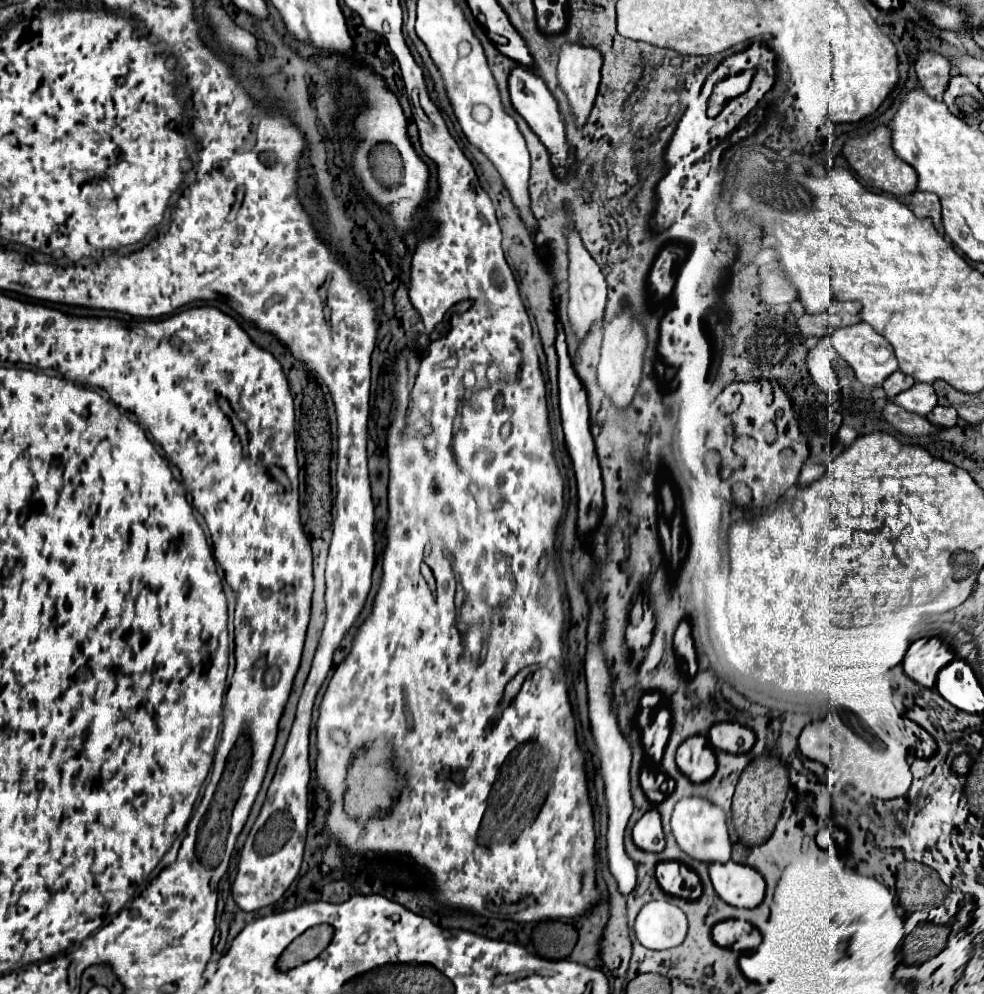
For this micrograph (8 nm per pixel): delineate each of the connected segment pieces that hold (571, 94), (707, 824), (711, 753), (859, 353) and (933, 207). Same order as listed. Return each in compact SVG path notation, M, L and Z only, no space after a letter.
M564 45L558 63L558 83L570 103L570 117L576 127L584 127L598 95L602 57L596 49Z
M700 797L680 799L674 807L674 813L672 813L672 835L678 843L678 847L696 861L724 863L730 859L732 843L728 837L724 811L720 807L716 807L714 803L710 803L708 799L700 799Z
M692 735L678 747L676 765L690 781L702 783L716 771L716 751L704 735Z
M856 323L850 327L836 329L828 335L828 339L836 349L836 353L852 367L856 379L864 385L880 385L890 373L898 369L898 361L894 357L892 345L884 337L880 337L868 323Z
M914 191L906 197L902 197L902 203L906 203L914 215L918 217L930 217L934 221L934 227L940 229L942 223L940 223L940 201L934 193L926 193L926 191Z

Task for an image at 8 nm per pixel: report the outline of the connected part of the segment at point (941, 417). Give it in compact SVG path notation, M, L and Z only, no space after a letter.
M934 407L926 419L936 427L952 427L956 425L956 409L952 407Z

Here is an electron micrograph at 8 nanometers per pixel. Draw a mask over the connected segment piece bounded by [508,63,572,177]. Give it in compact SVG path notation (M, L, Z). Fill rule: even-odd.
M514 65L510 69L510 75L508 75L508 89L510 89L510 99L512 99L512 105L514 109L530 123L532 131L540 137L542 143L546 143L548 151L552 153L552 163L554 163L554 171L556 175L564 177L568 173L568 167L572 165L572 157L570 157L570 149L566 145L566 135L564 135L564 121L558 113L558 105L552 97L552 93L548 91L546 83L542 81L542 77L528 69L528 67L522 67L522 65Z

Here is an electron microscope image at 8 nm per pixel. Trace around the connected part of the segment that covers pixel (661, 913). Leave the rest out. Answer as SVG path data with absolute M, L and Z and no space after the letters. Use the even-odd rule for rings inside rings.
M650 901L636 917L634 933L638 941L648 949L670 949L686 937L686 915L670 901Z

